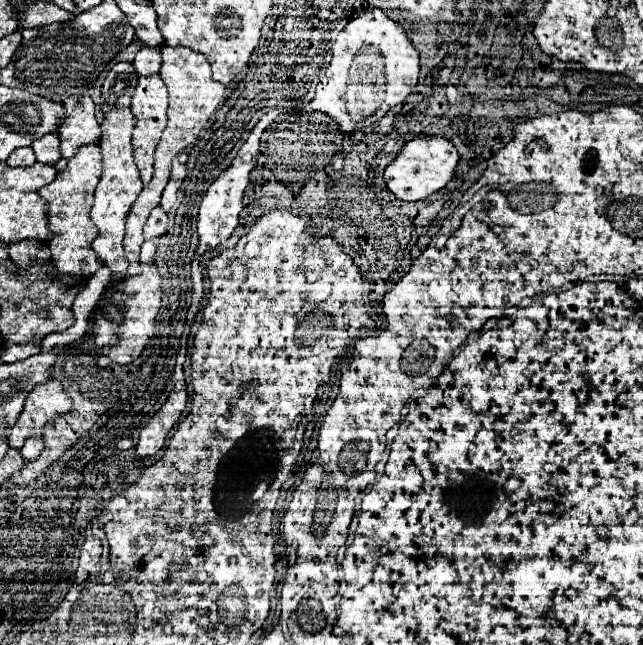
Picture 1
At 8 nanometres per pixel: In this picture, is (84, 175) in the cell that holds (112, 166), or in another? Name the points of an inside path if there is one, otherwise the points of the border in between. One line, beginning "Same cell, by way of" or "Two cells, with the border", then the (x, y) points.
Two cells, with the border (98, 145), (102, 154), (102, 174), (96, 187), (94, 202), (90, 211), (91, 220), (99, 229), (99, 235), (92, 243), (92, 249), (97, 254)

